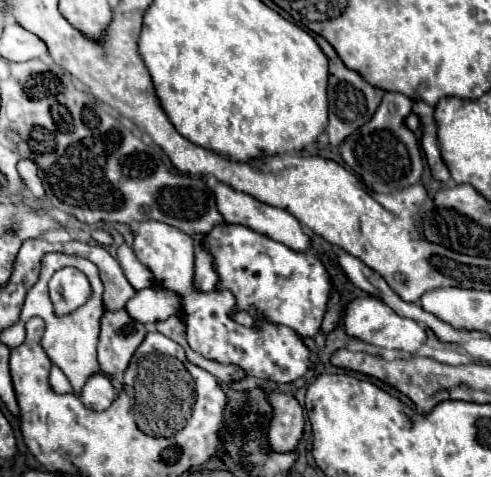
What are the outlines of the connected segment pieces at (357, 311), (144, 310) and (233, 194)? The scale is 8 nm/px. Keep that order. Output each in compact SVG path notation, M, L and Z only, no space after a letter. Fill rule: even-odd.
M372 295L356 298L347 305L343 326L350 336L355 336L380 348L388 348L388 350L404 350L404 352L414 354L426 342L426 330L418 322L404 316L400 318L390 306Z
M152 286L152 288L144 288L140 292L136 292L128 304L126 304L128 314L142 322L142 324L156 324L160 320L166 320L174 314L178 314L180 310L180 298L178 294L160 288L160 286Z
M218 182L216 184L214 194L216 194L218 210L220 210L220 214L224 216L226 222L248 226L248 228L252 228L256 232L262 232L262 234L270 236L272 240L278 240L278 242L282 242L282 244L286 244L286 246L290 246L294 250L306 250L306 248L310 248L308 236L302 232L300 222L290 212L286 212L282 208L274 208L270 204L264 204L264 202L256 200L254 196L244 194L244 192L238 192L238 190L234 190L232 186L228 186L224 182Z

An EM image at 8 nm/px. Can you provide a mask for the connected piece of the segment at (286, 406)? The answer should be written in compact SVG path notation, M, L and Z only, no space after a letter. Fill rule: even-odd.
M268 390L266 400L274 410L274 416L266 432L270 448L274 452L294 452L304 432L302 406L292 394L280 390Z

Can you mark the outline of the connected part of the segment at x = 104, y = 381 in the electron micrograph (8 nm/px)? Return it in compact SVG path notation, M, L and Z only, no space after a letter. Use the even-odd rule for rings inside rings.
M102 372L90 376L84 384L84 388L78 392L78 398L82 400L82 404L86 408L92 410L106 410L114 398L116 398L116 390L110 384L110 378L104 376Z

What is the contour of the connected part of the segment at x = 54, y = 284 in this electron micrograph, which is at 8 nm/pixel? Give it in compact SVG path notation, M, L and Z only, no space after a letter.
M60 268L50 280L50 298L56 316L66 316L90 298L90 282L78 268Z

